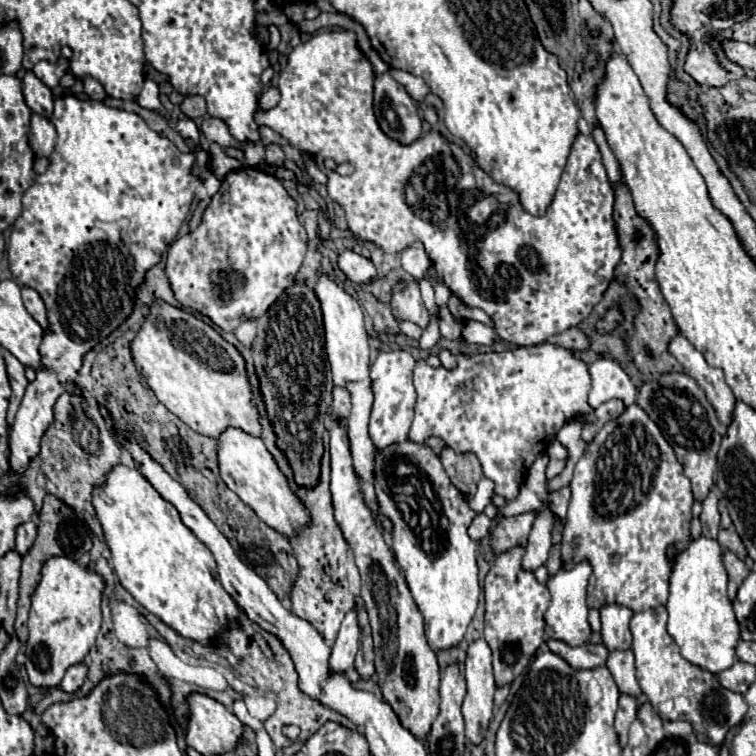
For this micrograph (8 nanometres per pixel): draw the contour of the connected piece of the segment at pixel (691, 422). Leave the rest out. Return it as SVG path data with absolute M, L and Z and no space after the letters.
M678 372L654 376L640 388L636 404L658 424L668 444L674 448L678 462L684 466L684 474L692 482L694 498L698 502L704 502L710 488L714 486L714 472L718 464L716 456L722 436L716 412L706 400L696 380L690 378L688 374L678 374Z

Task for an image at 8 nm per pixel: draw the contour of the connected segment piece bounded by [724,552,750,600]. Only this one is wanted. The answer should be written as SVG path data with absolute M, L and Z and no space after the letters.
M726 552L726 554L724 554L724 568L726 568L726 572L728 572L728 598L734 600L736 590L740 588L740 584L744 582L744 578L746 578L750 572L746 570L744 562L738 560L738 556L732 554L732 552Z

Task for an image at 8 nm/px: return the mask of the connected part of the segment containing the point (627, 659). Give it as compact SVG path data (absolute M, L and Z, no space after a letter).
M612 650L606 668L614 676L614 682L618 684L620 692L626 692L628 696L638 698L642 694L640 684L634 676L634 654L632 650Z

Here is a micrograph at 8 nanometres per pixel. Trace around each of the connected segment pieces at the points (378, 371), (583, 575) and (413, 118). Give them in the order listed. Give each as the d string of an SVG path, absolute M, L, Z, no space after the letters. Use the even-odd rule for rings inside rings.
M406 350L396 352L380 352L376 362L370 368L372 390L374 390L374 406L370 416L370 438L378 450L388 448L390 444L404 442L408 438L408 430L414 418L416 390L412 384L412 370L416 360Z
M588 562L576 564L572 570L558 570L556 576L548 580L548 590L552 596L550 608L546 610L546 638L562 640L566 644L588 644L590 642L590 624L588 624L588 606L586 606L586 586L592 568ZM552 630L552 632L550 632Z
M390 72L376 76L374 114L382 132L400 144L412 144L422 136L422 120L416 104Z

